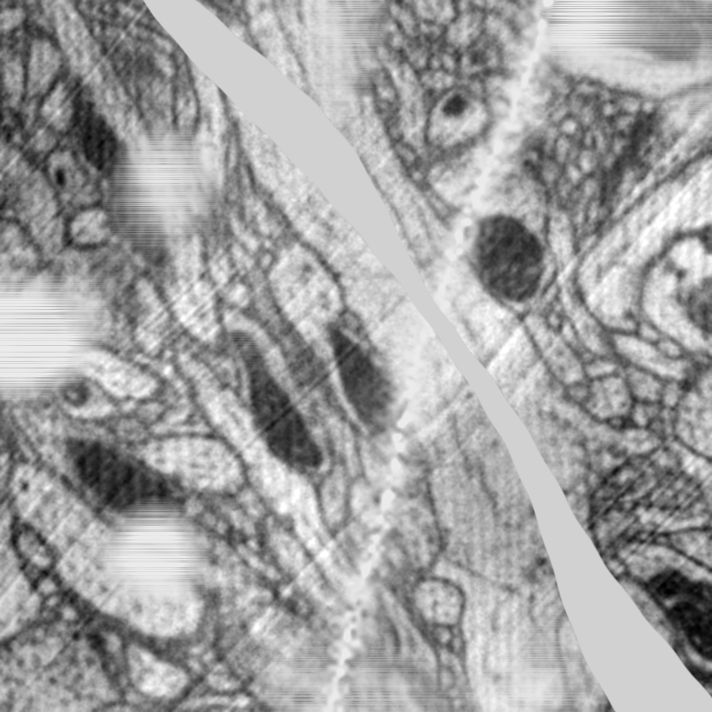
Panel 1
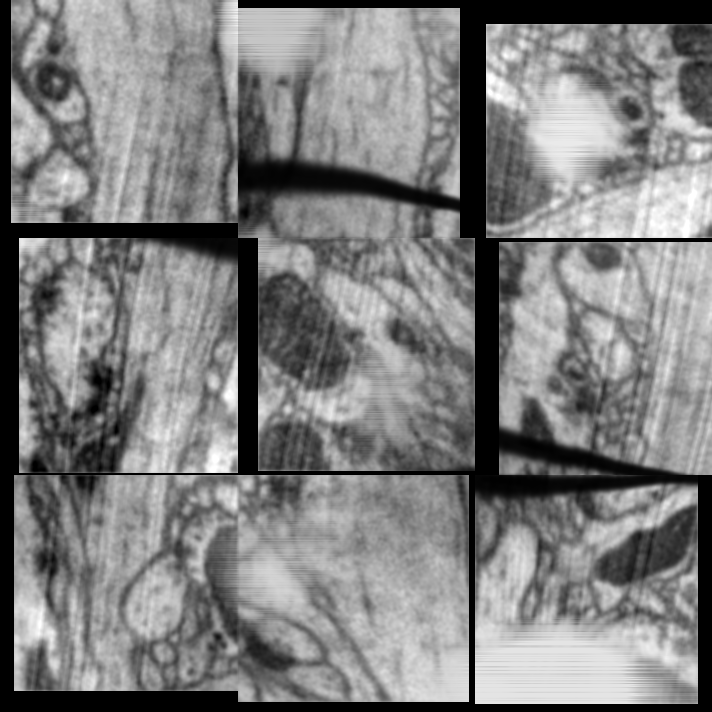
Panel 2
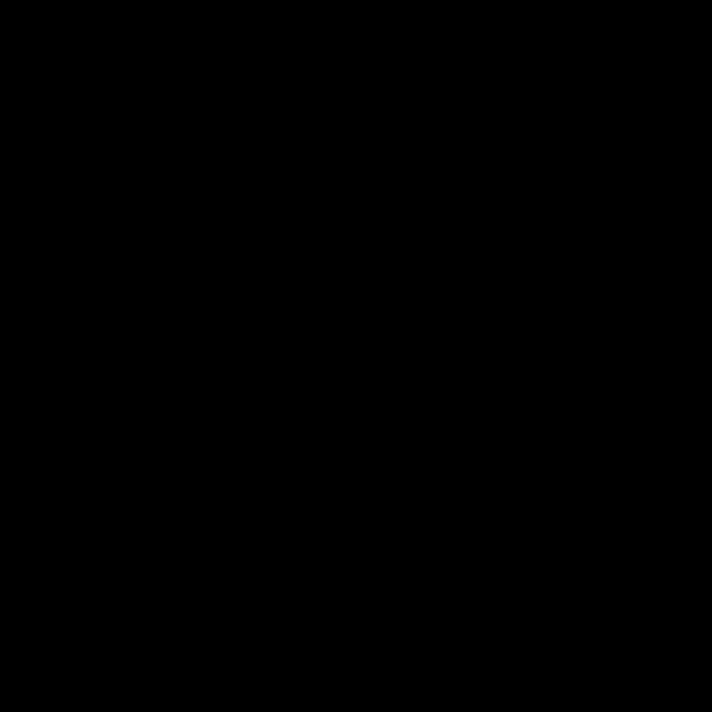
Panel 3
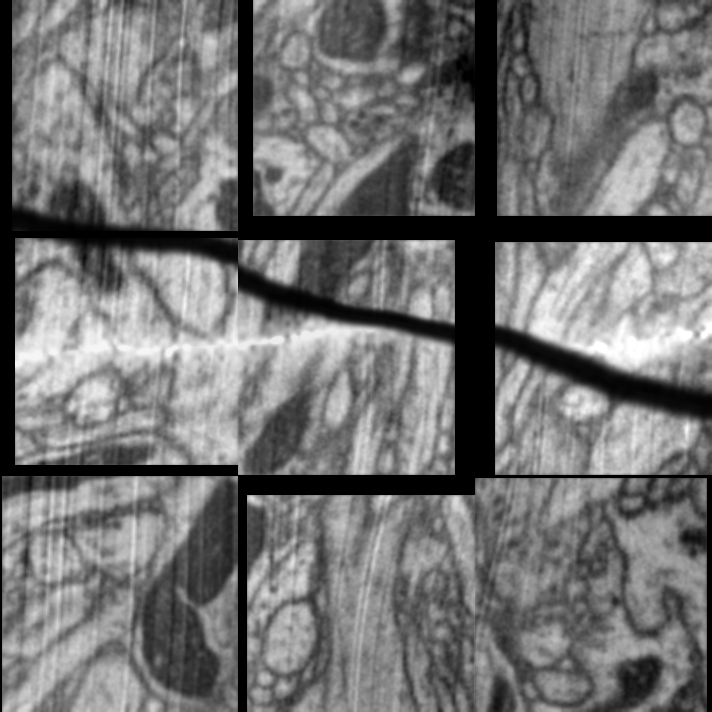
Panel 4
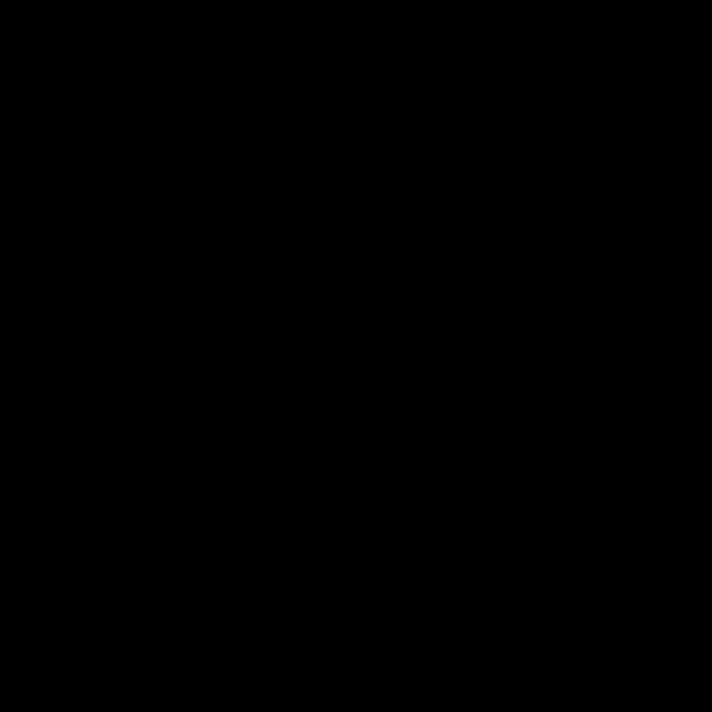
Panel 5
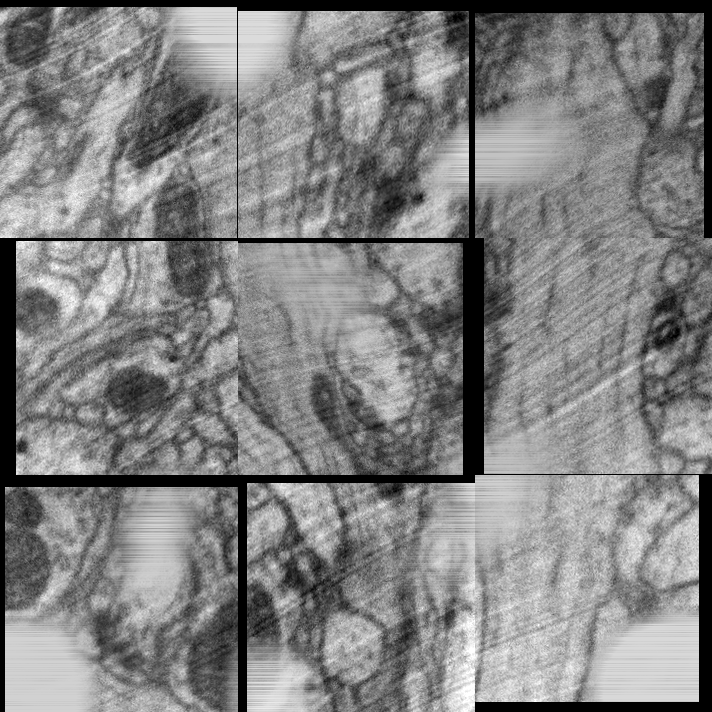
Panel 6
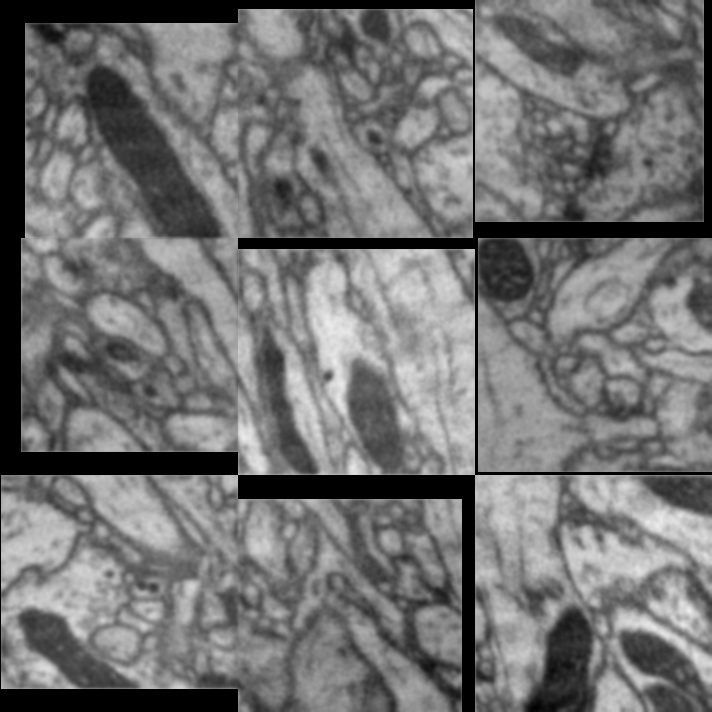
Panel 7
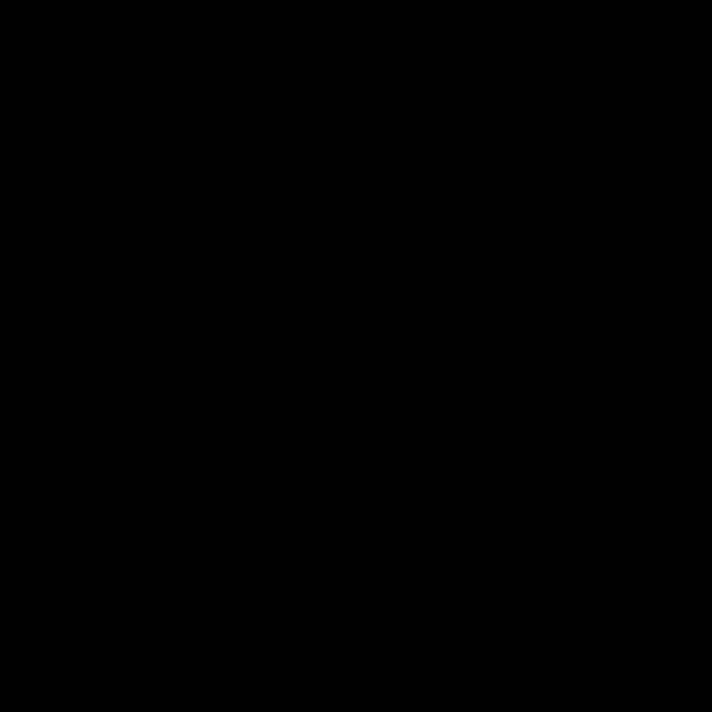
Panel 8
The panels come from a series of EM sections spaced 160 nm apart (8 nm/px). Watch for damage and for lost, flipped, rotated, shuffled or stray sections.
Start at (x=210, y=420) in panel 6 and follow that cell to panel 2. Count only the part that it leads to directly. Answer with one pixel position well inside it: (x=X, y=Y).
(x=657, y=542)

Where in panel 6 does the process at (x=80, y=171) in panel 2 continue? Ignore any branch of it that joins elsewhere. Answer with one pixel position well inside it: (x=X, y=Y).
(x=695, y=428)

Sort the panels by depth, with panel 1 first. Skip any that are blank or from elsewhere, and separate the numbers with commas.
1, 7, 4, 2, 6

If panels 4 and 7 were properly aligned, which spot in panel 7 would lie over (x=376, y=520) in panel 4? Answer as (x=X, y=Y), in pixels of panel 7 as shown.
(x=325, y=549)

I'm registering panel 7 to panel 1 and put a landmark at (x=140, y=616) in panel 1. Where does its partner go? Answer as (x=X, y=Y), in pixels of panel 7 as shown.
(x=160, y=558)

